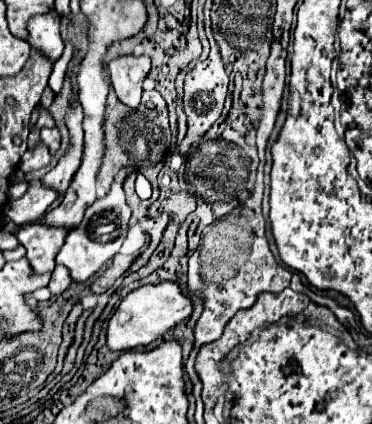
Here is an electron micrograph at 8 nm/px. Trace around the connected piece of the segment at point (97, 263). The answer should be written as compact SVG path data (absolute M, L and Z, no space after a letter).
M123 167L117 175L115 181L109 189L109 193L101 199L97 199L87 211L83 221L69 231L63 247L57 253L57 263L65 265L73 277L73 281L87 281L93 273L101 269L103 263L113 259L113 255L121 249L121 243L127 235L127 225L131 217L131 207L125 201L125 191L123 191L123 181L133 173L133 167Z

